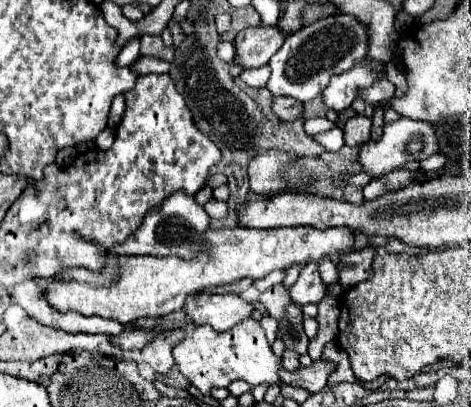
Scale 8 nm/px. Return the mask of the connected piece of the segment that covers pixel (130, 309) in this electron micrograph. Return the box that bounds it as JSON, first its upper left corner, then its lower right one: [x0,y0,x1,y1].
[38,228,356,324]

